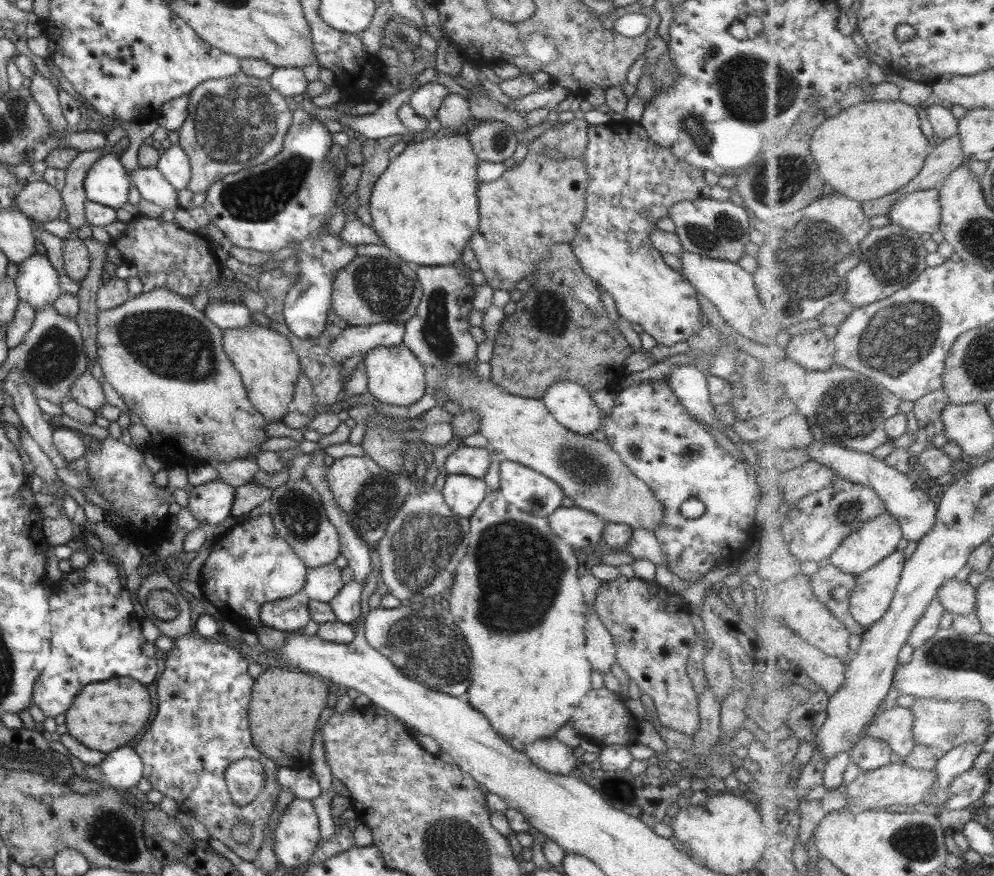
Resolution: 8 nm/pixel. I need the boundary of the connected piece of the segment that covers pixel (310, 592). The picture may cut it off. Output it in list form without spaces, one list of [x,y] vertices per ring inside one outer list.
[[[333,563],[307,569],[306,574],[301,593],[319,603],[328,604],[344,586],[340,580],[340,570]]]

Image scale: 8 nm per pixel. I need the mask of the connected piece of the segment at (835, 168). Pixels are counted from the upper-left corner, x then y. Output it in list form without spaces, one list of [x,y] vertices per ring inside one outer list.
[[[868,99],[865,102],[852,105],[849,108],[842,110],[836,116],[825,120],[825,122],[823,122],[823,124],[821,124],[813,133],[812,148],[813,157],[816,158],[817,163],[821,164],[821,176],[825,176],[825,182],[829,182],[831,190],[837,190],[837,192],[841,192],[841,195],[848,196],[850,199],[867,202],[887,195],[892,195],[894,192],[900,191],[903,187],[907,187],[908,184],[922,172],[922,168],[928,160],[929,154],[932,150],[932,147],[928,142],[928,137],[922,129],[920,116],[917,114],[917,111],[919,111],[919,107],[910,106],[901,100],[897,102],[881,102],[870,101]]]

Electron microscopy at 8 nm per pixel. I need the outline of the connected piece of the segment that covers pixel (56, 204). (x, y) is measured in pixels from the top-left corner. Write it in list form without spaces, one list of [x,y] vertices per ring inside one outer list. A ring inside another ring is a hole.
[[[43,180],[22,182],[15,194],[15,206],[19,212],[35,223],[56,220],[61,210],[62,198],[53,186]]]

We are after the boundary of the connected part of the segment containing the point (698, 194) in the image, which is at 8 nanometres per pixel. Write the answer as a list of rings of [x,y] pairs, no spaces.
[[[623,119],[619,122],[608,122],[599,126],[589,125],[587,129],[587,145],[585,145],[585,153],[581,154],[581,164],[584,164],[588,174],[588,184],[586,185],[586,209],[584,216],[581,218],[581,223],[577,226],[577,231],[570,245],[572,247],[572,253],[577,260],[578,266],[581,266],[582,271],[595,283],[599,288],[605,290],[607,294],[613,299],[616,311],[619,315],[623,316],[627,322],[633,324],[639,324],[642,330],[651,335],[657,345],[671,346],[675,342],[687,341],[690,336],[694,335],[694,332],[701,328],[702,313],[699,307],[699,302],[695,297],[695,289],[692,284],[678,271],[671,269],[668,265],[663,263],[661,259],[661,253],[655,250],[646,237],[651,230],[657,230],[656,222],[660,218],[667,218],[669,216],[669,207],[680,200],[695,200],[704,199],[709,197],[710,186],[705,183],[703,179],[704,171],[702,168],[691,167],[689,164],[679,160],[665,148],[660,148],[655,145],[646,136],[646,132],[638,123],[633,123]]]

